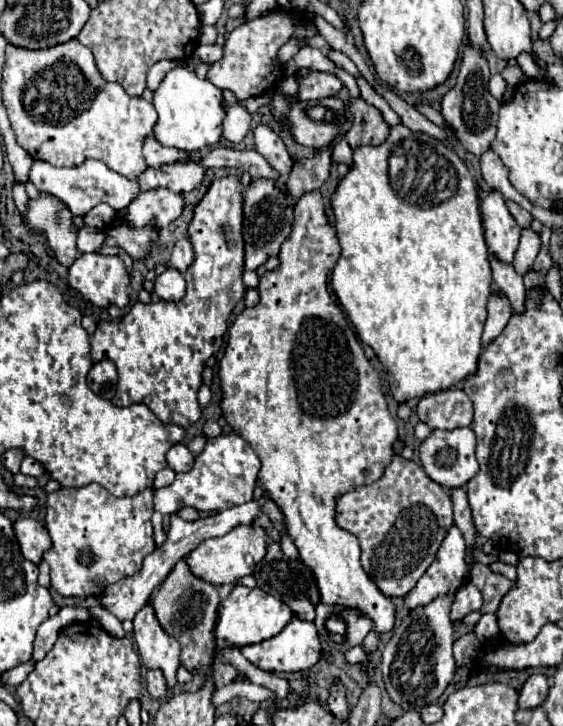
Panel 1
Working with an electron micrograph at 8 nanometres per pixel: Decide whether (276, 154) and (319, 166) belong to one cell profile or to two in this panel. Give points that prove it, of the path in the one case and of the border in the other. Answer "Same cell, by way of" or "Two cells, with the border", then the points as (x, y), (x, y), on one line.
Two cells, with the border (288, 193), (288, 190), (285, 188), (285, 186), (287, 178), (291, 173), (291, 168), (294, 166), (294, 162)

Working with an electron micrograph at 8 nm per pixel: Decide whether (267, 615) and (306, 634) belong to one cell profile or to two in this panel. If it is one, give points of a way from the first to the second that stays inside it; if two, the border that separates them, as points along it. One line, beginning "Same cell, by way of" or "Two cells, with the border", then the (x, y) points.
Two cells, with the border (240, 649), (243, 646), (255, 645), (257, 642), (273, 638), (294, 617)

